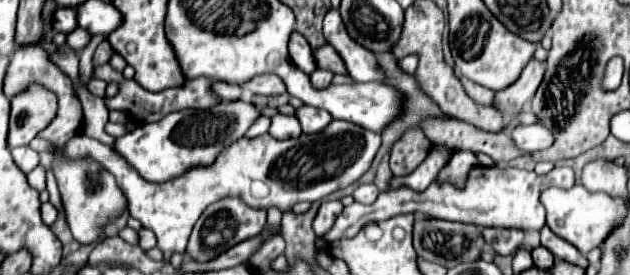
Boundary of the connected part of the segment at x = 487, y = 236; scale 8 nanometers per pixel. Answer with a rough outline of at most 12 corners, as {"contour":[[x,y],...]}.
{"contour":[[483,229],[497,255],[511,255],[523,243],[521,229]]}

